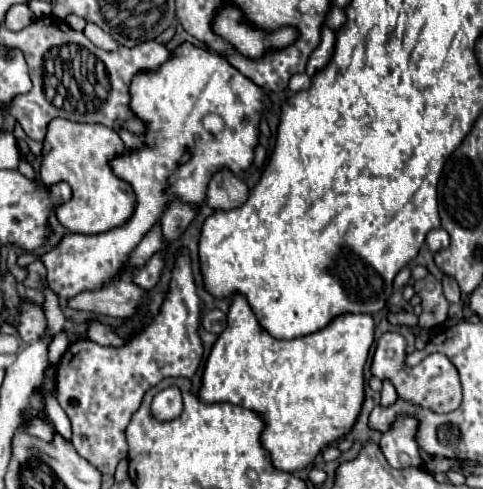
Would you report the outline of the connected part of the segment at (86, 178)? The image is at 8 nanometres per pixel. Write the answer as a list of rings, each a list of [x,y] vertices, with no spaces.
[[[54,118],[48,124],[48,132],[42,146],[40,178],[46,188],[58,182],[66,182],[72,188],[72,198],[54,206],[58,222],[70,232],[100,234],[122,226],[134,212],[134,192],[128,182],[116,178],[108,166],[108,160],[116,154],[124,154],[126,148],[120,136],[100,124],[78,124],[64,118]]]

